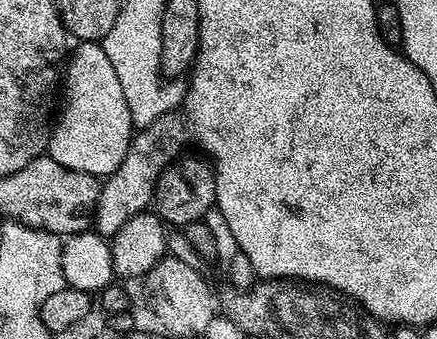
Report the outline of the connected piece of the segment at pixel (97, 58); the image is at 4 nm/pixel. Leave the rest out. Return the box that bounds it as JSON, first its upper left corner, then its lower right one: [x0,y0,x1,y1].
[47,41,135,177]

